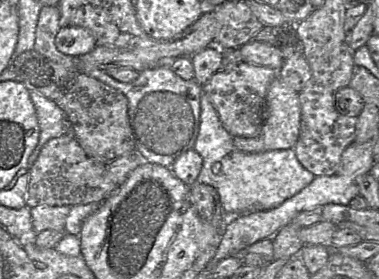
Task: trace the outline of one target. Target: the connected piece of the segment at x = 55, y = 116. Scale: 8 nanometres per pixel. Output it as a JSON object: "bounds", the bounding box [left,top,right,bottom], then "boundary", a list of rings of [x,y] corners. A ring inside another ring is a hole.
{"bounds":[28,91,71,168],"boundary":[[[30,91],[30,98],[35,107],[40,133],[38,143],[28,159],[29,168],[48,140],[71,133],[70,122],[55,101],[42,96],[36,91]]]}

